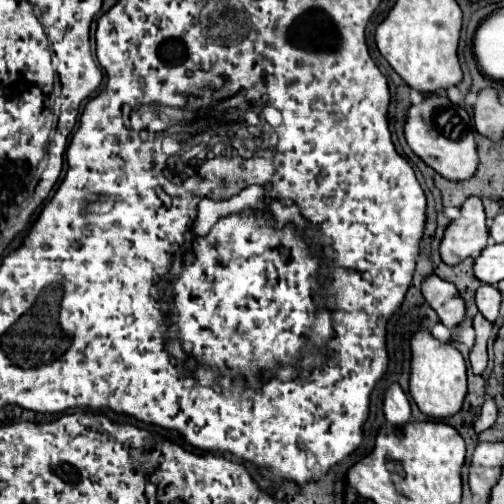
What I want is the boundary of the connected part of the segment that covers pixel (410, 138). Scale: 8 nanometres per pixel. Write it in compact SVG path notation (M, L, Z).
M426 94L420 104L412 104L406 122L404 136L414 154L418 154L430 168L448 180L466 180L476 170L476 144L474 144L474 124L468 112L450 102L444 94Z

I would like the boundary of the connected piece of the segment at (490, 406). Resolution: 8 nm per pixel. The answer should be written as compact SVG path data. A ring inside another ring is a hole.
M488 396L488 398L486 398L486 402L482 404L480 416L474 420L474 430L476 430L476 434L480 434L480 432L488 430L488 428L494 424L494 420L496 420L496 412L498 412L496 402Z

